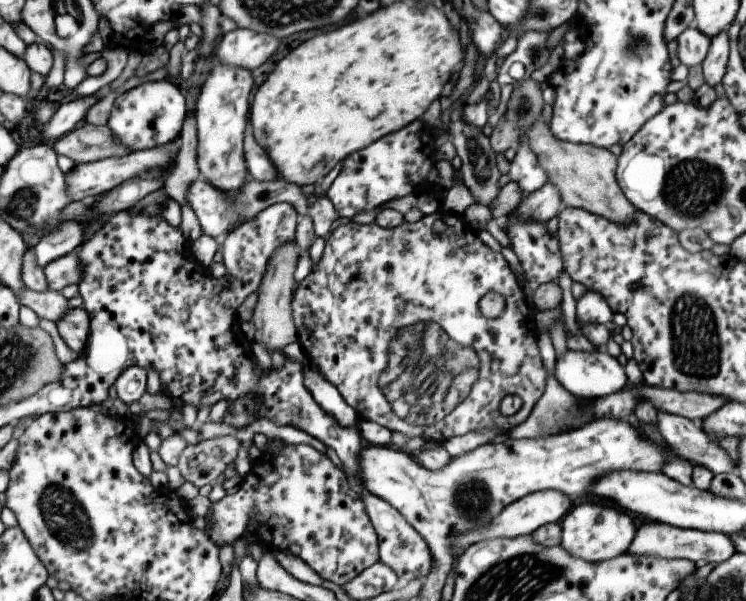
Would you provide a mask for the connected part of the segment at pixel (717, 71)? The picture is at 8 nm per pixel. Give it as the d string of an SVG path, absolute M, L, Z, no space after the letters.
M722 31L710 39L705 59L700 65L704 82L708 86L714 87L722 82L728 55L728 35L726 31Z

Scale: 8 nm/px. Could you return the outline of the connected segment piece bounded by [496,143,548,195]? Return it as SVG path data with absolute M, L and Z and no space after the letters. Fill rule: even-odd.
M519 143L514 149L515 156L509 162L507 172L499 176L496 186L501 189L509 182L513 182L525 195L542 188L548 182L548 177L539 167L530 146L527 143Z

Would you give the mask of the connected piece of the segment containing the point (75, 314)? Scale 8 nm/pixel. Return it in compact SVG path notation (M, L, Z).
M72 303L68 312L59 318L57 333L74 356L79 356L85 349L89 335L89 318L78 303Z

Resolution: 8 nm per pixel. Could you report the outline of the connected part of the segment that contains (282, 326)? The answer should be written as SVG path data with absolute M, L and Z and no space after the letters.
M286 242L286 244L279 246L274 250L271 259L268 261L268 266L258 286L259 294L257 304L255 304L253 316L250 320L255 327L253 341L263 345L270 354L274 351L281 352L286 345L297 341L296 328L292 320L290 305L292 302L292 295L297 286L293 282L293 272L299 257L300 252L295 246L295 242Z

